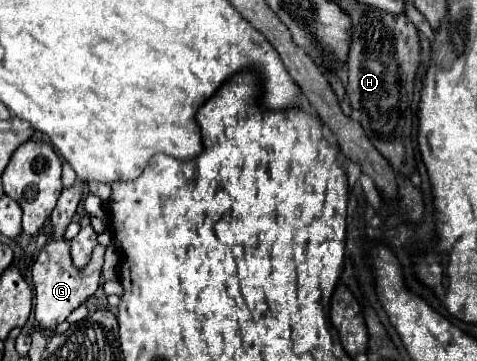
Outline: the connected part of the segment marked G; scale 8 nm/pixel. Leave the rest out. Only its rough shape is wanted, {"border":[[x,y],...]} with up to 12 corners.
{"border":[[49,242],[33,264],[35,320],[67,320],[99,286],[105,246],[75,272],[69,242]]}

